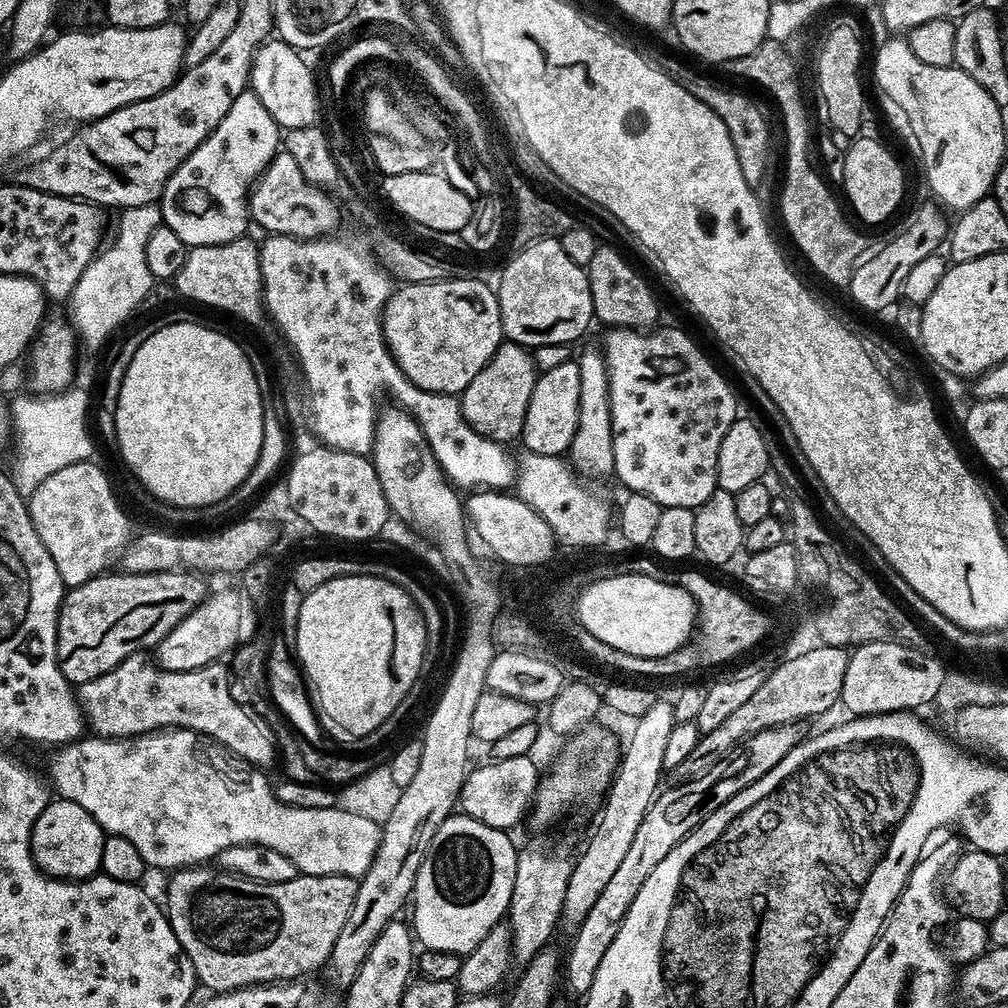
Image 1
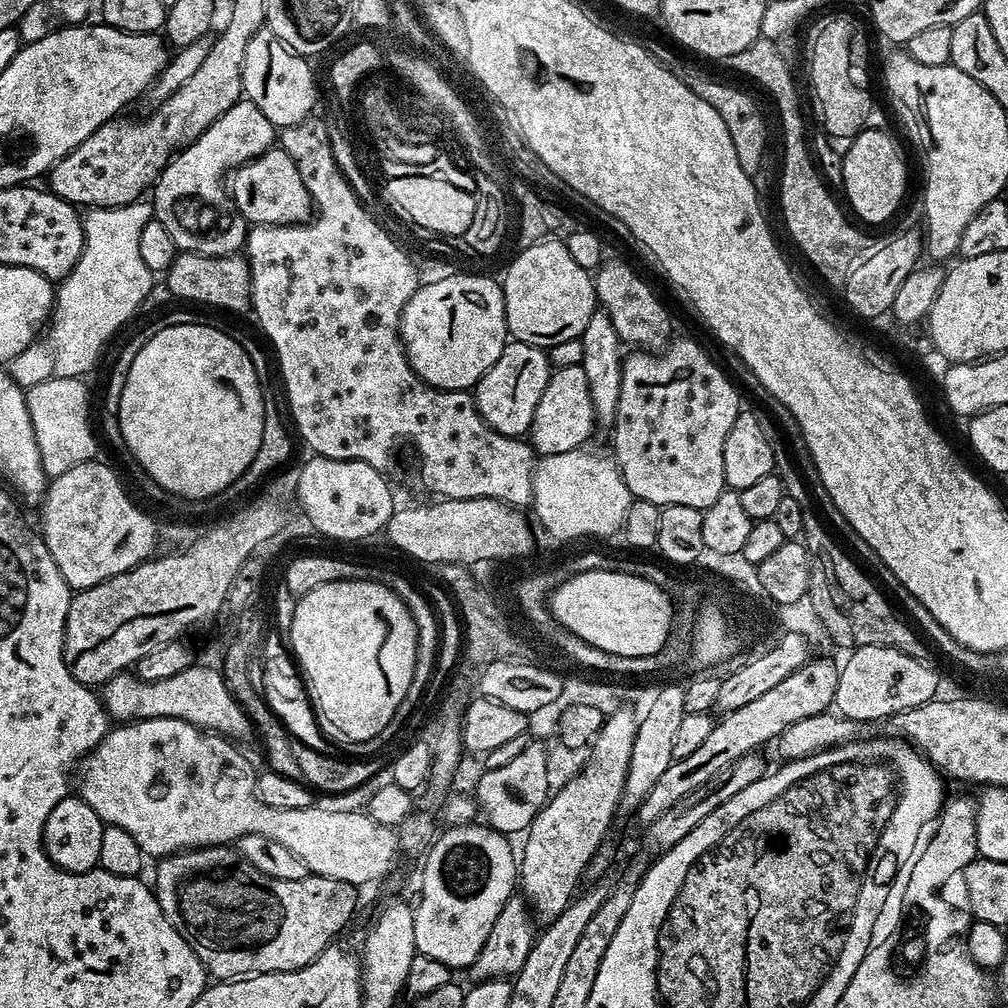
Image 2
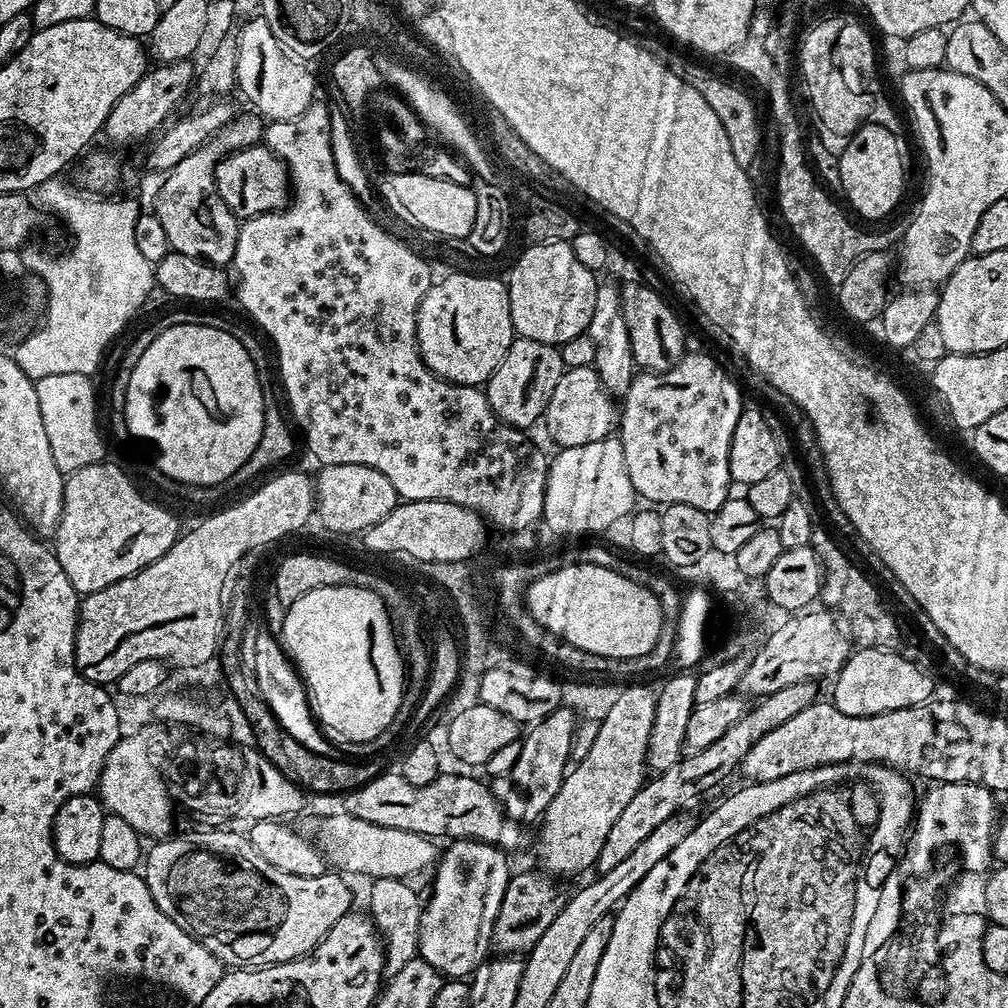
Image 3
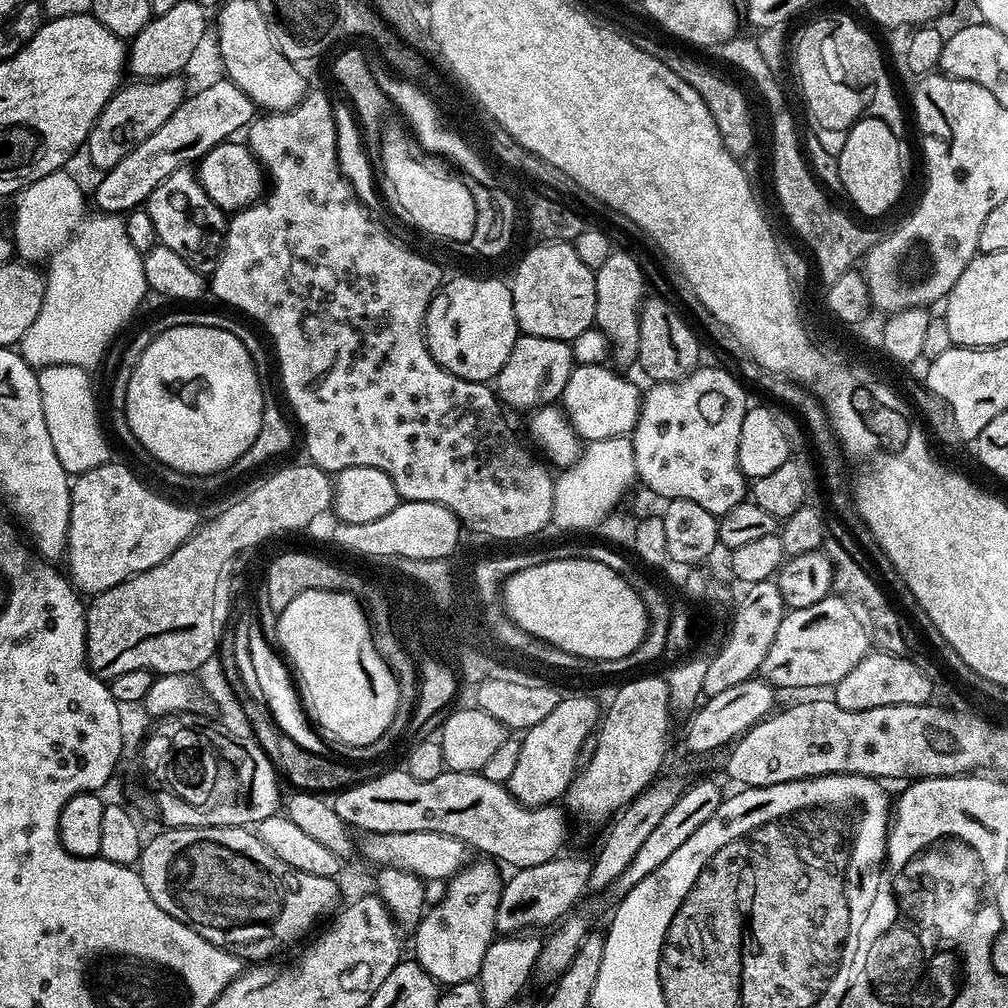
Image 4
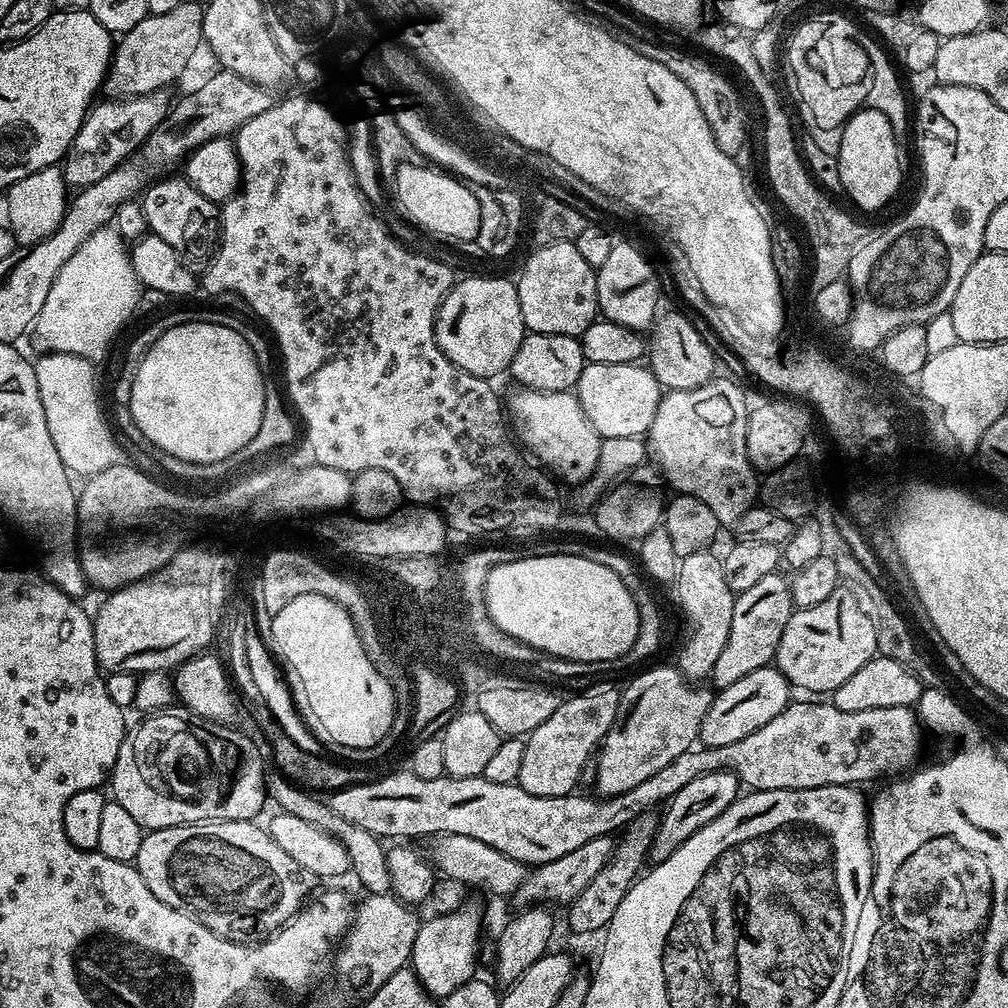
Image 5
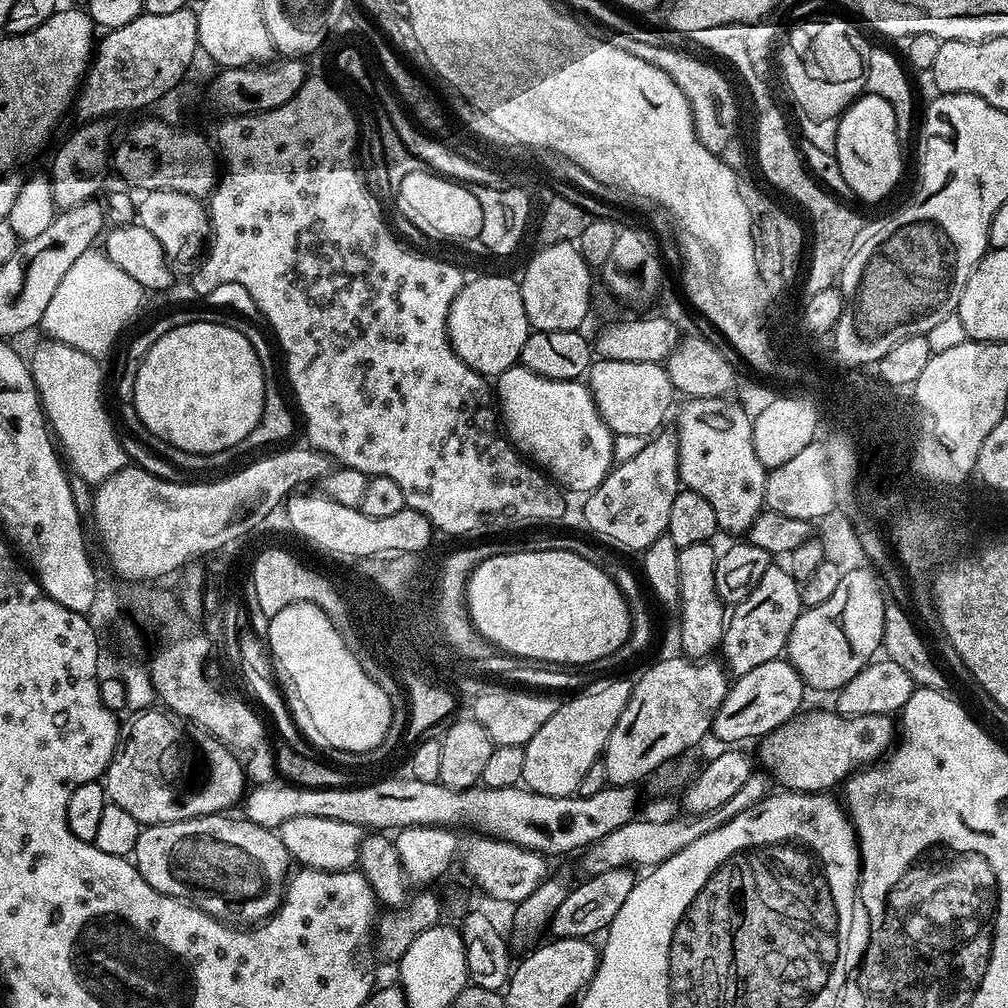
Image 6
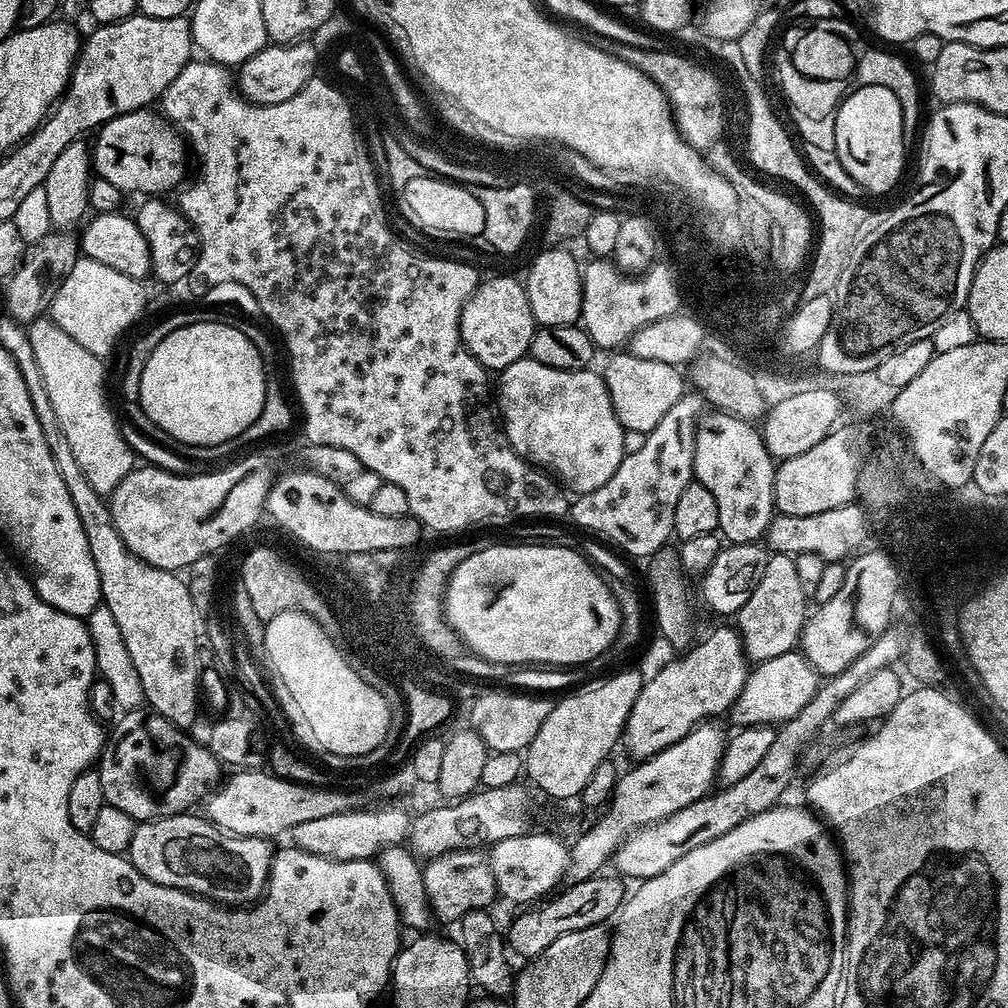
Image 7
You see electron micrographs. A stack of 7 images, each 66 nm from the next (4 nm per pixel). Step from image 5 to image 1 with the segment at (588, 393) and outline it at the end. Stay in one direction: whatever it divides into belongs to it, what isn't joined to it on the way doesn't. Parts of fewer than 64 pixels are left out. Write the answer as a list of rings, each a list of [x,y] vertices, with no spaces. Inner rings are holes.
[[[575,359],[554,366],[554,370],[540,372],[536,377],[530,406],[526,406],[526,422],[522,437],[523,447],[534,454],[563,457],[574,438],[578,426],[578,366]]]

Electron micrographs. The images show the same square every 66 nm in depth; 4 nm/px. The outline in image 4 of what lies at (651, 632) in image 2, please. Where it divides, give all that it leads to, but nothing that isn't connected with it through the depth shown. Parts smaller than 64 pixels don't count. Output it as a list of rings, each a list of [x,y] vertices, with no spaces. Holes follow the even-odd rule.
[[[548,560],[522,569],[504,581],[502,608],[526,634],[586,660],[626,658],[639,648],[649,633],[649,616],[643,595],[632,589],[617,569],[598,561]]]

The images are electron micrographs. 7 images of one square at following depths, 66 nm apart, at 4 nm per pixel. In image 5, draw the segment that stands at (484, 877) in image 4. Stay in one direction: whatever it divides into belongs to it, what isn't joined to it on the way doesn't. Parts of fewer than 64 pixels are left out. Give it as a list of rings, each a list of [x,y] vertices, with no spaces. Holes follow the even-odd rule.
[[[456,908],[453,912],[444,912],[433,920],[425,919],[418,930],[418,938],[414,938],[412,947],[412,959],[410,967],[420,979],[429,996],[443,998],[448,996],[458,986],[462,986],[467,980],[473,979],[476,968],[476,951],[480,948],[480,912],[476,908]]]

